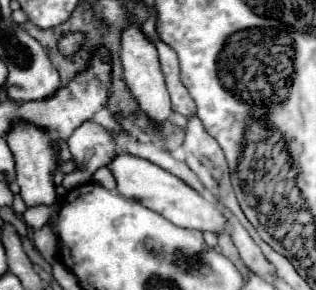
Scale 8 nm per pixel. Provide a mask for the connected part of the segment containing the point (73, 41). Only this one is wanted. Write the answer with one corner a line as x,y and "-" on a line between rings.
69,31
69,33
63,33
63,35
59,37
57,47
59,47
59,53
61,53
63,57
71,59
71,57
83,47
83,43
85,43
85,33

